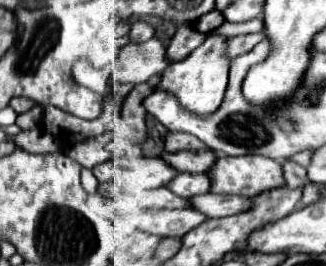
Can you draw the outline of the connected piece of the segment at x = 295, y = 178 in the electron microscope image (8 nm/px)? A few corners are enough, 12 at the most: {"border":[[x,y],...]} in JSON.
{"border":[[282,162],[284,180],[290,190],[310,184],[306,168],[290,162]]}

